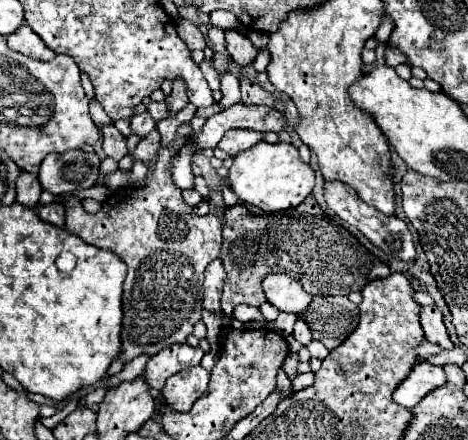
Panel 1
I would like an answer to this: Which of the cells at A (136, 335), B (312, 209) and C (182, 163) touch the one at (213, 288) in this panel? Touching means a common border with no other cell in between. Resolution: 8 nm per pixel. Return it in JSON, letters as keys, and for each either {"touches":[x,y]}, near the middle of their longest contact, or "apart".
{"A":{"touches":[203,280]},"B":{"touches":[224,282]},"C":"apart"}

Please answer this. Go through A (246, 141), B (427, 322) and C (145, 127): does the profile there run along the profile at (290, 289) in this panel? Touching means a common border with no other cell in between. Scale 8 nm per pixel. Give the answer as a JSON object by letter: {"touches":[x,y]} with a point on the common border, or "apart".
{"A":"apart","B":"apart","C":"apart"}

